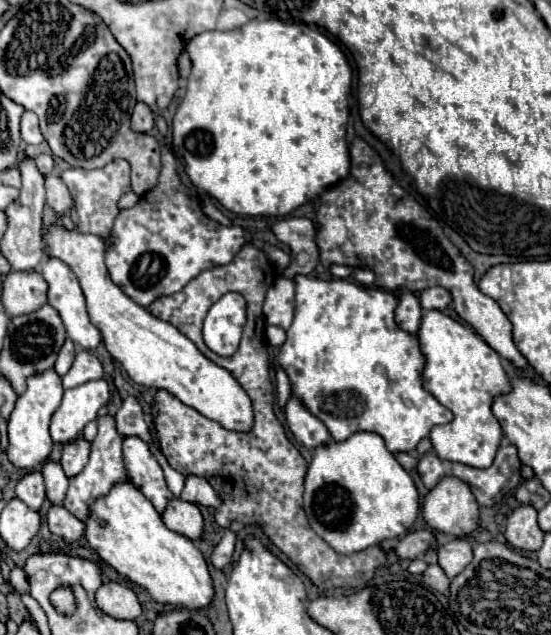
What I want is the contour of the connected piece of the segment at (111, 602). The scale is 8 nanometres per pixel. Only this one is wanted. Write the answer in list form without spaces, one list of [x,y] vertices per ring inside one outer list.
[[[115,581],[103,583],[95,593],[97,607],[113,617],[113,619],[137,619],[141,615],[141,605],[137,601],[137,595]]]

